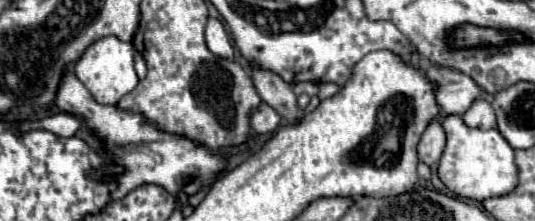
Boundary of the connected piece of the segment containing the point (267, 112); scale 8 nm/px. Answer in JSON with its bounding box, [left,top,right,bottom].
[251,102,281,134]

